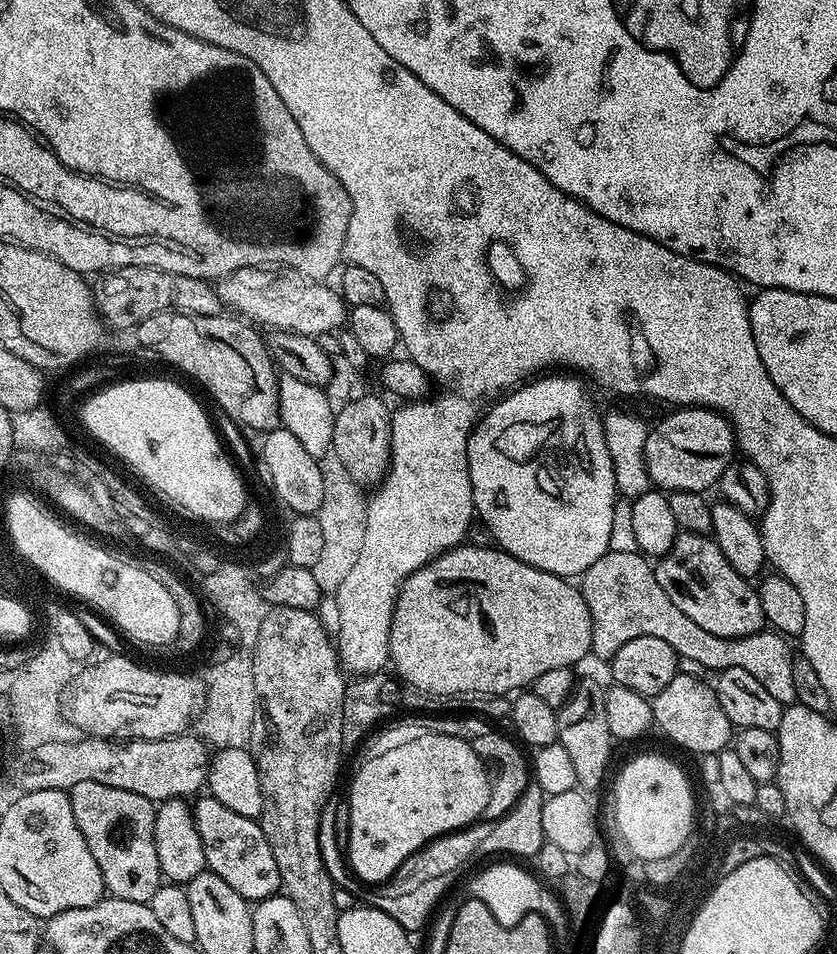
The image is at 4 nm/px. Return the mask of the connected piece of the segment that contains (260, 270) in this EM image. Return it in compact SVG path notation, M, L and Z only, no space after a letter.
M253 266L250 268L239 268L230 274L219 277L215 281L214 287L218 295L220 295L221 305L232 307L233 311L240 313L249 321L262 324L269 324L267 327L272 330L282 332L293 332L294 334L302 334L303 336L311 336L313 338L324 338L327 332L339 333L345 327L346 321L350 315L349 305L344 303L344 297L340 295L335 287L332 288L328 282L317 282L307 278L295 278L296 280L287 280L283 276L283 271L273 270L268 266Z

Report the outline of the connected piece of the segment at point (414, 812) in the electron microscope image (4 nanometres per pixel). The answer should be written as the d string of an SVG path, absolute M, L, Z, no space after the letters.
M415 726L409 733L403 728L400 732L389 732L387 729L387 733L388 736L376 744L376 752L366 752L364 761L352 776L352 785L346 791L349 808L347 866L358 881L372 884L368 886L383 884L407 856L434 837L477 823L483 817L490 798L488 771L469 741Z

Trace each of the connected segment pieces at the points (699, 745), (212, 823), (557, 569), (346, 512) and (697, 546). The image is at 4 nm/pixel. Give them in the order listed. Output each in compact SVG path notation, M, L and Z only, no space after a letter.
M678 674L657 696L651 697L652 718L655 727L661 728L674 743L688 752L719 754L729 747L734 736L734 725L726 718L722 702L718 702L711 683Z
M211 794L201 795L196 802L192 817L198 838L202 838L207 871L222 878L226 886L238 890L238 894L242 894L246 901L259 902L277 895L282 888L278 862L274 862L274 850L270 850L270 842L266 842L266 834L259 823L251 816L234 814L234 810L222 806L222 802L218 802Z
M540 380L537 384L528 384L525 388L517 387L515 390L517 392L512 392L509 394L505 400L500 400L496 405L493 406L492 409L489 410L488 413L486 411L483 413L482 419L479 423L476 424L474 429L472 430L471 436L468 439L468 464L469 464L469 478L472 483L472 498L475 504L475 515L477 517L480 516L484 519L484 524L488 527L488 532L493 536L495 543L501 548L504 552L508 552L514 558L518 558L522 562L526 562L530 566L534 566L538 570L546 570L550 574L554 574L555 576L563 576L565 578L579 578L583 576L584 572L590 567L594 566L594 562L598 562L598 558L602 558L602 554L606 554L609 551L610 546L610 526L614 521L614 506L618 501L618 495L616 495L616 472L618 473L617 465L612 462L612 452L608 448L608 439L606 438L606 434L604 433L604 421L602 419L601 413L596 413L596 408L592 405L592 400L587 396L586 393L580 392L577 396L568 396L568 392L564 388L555 388L552 384L547 384L546 381Z
M327 454L319 461L319 466L323 478L323 502L316 517L322 529L322 551L313 572L324 592L334 592L360 555L365 538L367 503L360 494L361 489L350 478L340 456Z
M681 531L671 550L659 557L654 567L658 586L666 590L670 602L709 634L718 634L718 638L742 638L765 627L764 601L759 591L748 585L749 577L738 574L726 562L726 554L722 554L711 535Z

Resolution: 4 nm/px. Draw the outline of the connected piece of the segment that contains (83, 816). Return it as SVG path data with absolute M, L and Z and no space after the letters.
M78 782L78 786L68 792L68 797L74 810L74 822L78 822L78 830L82 830L82 838L86 838L86 846L90 846L94 862L98 862L98 870L102 870L107 895L126 902L147 904L150 898L154 898L162 883L158 850L154 842L156 808L153 801L142 798L142 794L130 794L130 790L102 786L102 782Z

